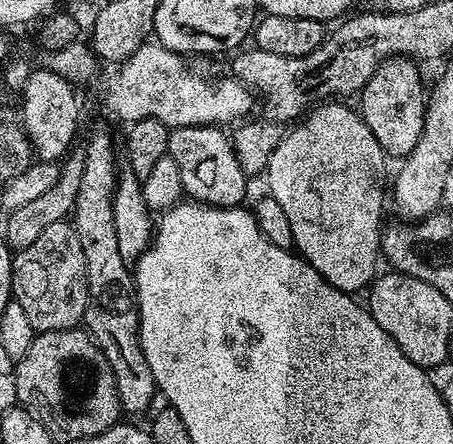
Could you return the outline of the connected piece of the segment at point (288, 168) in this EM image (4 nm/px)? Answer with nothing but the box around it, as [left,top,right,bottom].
[264,101,388,293]

